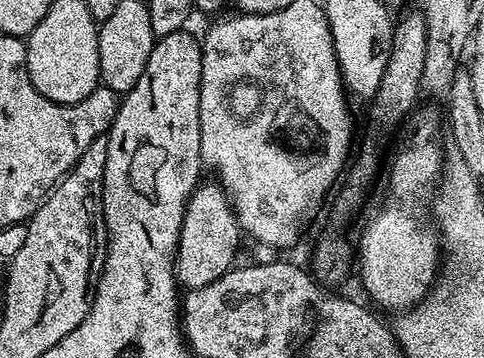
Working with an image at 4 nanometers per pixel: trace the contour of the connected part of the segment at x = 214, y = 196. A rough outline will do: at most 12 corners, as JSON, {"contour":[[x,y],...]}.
{"contour":[[216,181],[194,187],[173,266],[185,289],[238,262],[241,226]]}

